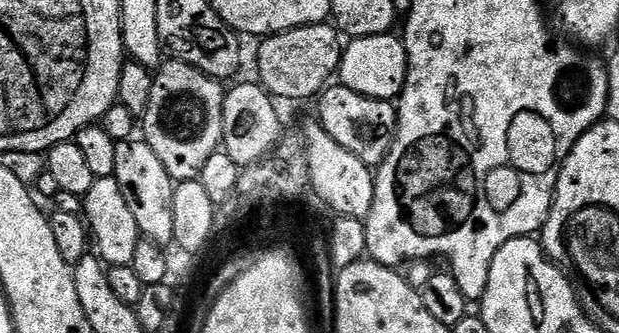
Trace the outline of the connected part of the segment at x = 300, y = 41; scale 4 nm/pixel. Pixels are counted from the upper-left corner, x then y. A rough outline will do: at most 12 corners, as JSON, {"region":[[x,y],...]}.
{"region":[[334,24],[302,25],[258,45],[272,98],[318,98],[338,74]]}

